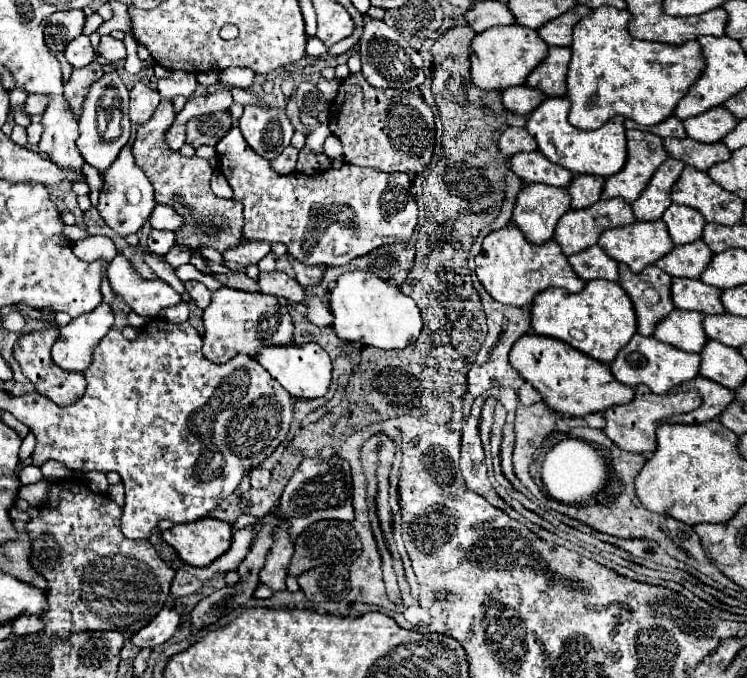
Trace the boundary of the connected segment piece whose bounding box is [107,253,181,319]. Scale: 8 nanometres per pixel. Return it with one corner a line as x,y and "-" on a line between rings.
117,253
117,257
109,263
107,277
111,289
123,297
131,311
145,319
153,319
161,313
161,309
181,303
181,295
169,283
161,279
143,279
123,253

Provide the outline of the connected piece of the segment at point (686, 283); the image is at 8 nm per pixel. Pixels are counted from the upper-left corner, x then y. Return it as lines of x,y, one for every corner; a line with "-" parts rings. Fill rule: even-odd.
675,277
671,285
671,299
677,309
699,311
705,315
717,315
725,311
721,305
721,291
717,287
705,285
699,279

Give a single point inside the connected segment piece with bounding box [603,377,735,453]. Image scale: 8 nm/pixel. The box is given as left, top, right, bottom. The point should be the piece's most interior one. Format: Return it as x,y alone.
631,427

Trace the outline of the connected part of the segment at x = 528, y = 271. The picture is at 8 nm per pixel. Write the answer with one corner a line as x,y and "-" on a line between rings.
515,225
497,229
483,239
481,253
475,257
475,273
495,301
515,307
531,305
533,297
549,287
567,289
569,293
579,293
585,287
585,281
575,275
567,257
561,253
561,247
553,239
543,245
529,243

